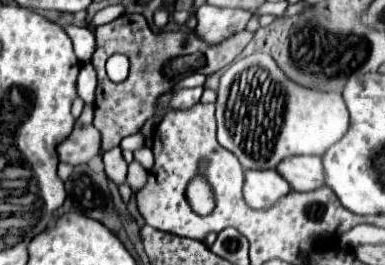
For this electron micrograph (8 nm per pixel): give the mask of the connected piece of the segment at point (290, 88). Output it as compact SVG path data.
M254 53L232 63L220 77L216 99L218 141L234 153L244 169L276 169L276 165L292 155L324 155L326 147L336 143L348 131L348 109L340 93L324 93L302 87L288 79L276 65L272 55Z

